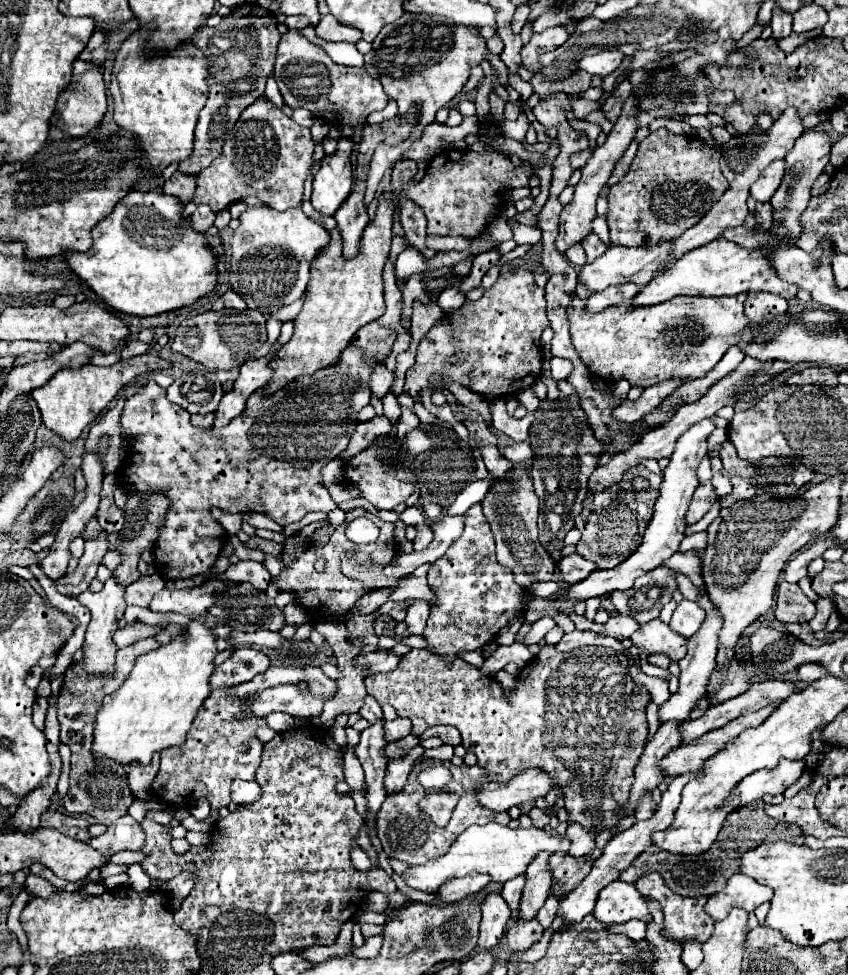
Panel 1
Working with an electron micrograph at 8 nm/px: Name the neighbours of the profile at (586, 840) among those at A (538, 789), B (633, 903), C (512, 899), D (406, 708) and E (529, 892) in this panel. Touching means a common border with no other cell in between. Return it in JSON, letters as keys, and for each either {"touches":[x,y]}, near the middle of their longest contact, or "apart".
{"A":"apart","B":"apart","C":"apart","D":{"touches":[585,827]},"E":"apart"}

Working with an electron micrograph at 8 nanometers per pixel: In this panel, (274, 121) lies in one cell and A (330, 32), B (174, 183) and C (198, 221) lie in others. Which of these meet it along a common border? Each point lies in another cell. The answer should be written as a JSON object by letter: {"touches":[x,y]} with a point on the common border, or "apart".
{"A":"apart","B":{"touches":[195,187]},"C":{"touches":[208,207]}}

